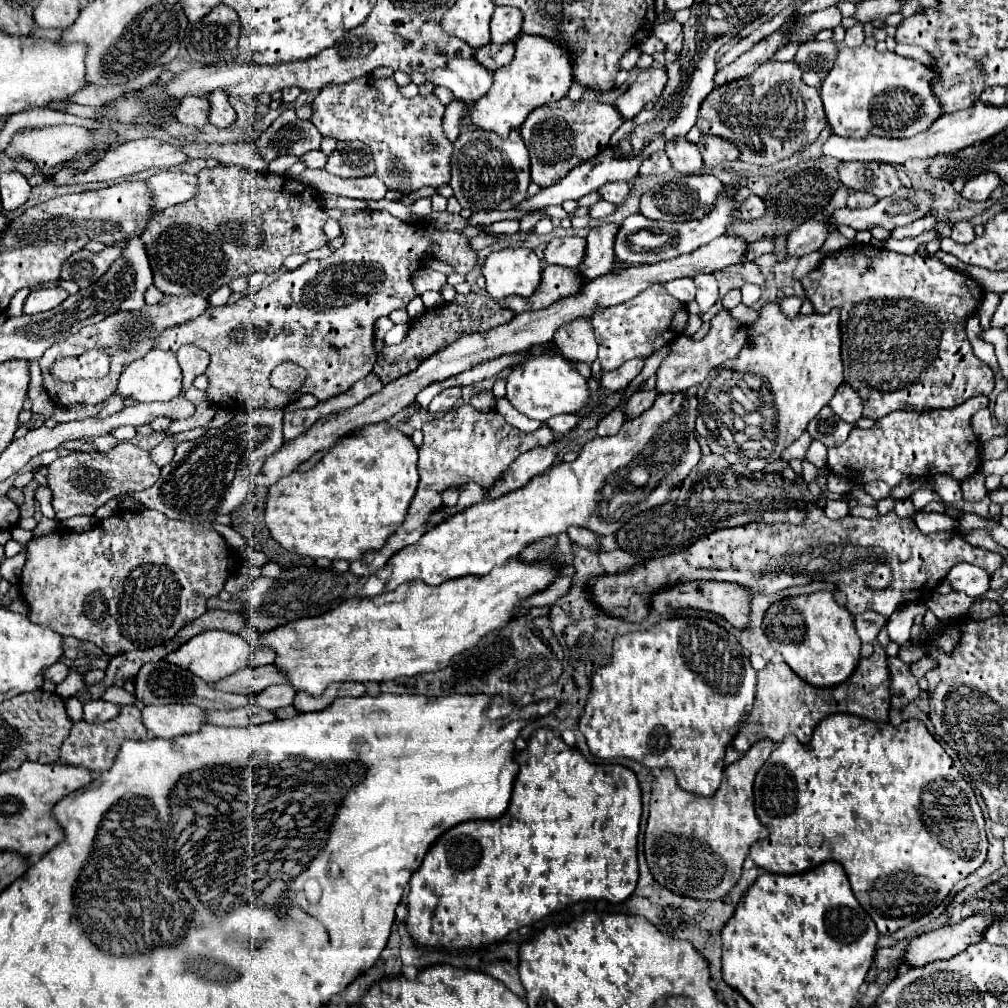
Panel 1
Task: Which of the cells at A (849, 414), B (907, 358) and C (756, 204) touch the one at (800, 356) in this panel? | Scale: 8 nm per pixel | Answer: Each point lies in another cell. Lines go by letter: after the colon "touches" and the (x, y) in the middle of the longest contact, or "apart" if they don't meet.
A: touches (835, 392)
B: touches (840, 336)
C: apart

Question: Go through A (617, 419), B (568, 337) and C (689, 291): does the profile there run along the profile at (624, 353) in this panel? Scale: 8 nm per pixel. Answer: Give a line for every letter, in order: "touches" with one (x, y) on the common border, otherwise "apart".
A: apart
B: touches (595, 337)
C: touches (672, 295)

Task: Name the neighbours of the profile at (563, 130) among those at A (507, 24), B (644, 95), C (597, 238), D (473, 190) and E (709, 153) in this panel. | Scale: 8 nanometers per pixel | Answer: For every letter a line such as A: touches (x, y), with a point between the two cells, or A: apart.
A: apart
B: touches (618, 112)
C: apart
D: touches (528, 153)
E: apart

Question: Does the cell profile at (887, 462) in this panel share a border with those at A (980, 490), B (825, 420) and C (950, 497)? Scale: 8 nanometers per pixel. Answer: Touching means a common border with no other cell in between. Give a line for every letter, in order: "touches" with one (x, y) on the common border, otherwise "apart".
A: touches (970, 477)
B: touches (843, 442)
C: touches (949, 476)

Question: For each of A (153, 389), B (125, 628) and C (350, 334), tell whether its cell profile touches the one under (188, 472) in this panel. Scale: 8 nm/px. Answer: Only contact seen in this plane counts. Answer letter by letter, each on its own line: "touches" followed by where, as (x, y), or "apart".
A: apart
B: touches (177, 519)
C: touches (259, 407)

